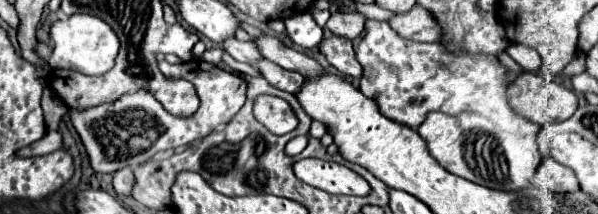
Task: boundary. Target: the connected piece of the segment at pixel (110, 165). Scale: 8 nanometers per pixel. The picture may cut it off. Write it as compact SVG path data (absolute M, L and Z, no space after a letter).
M160 59L158 65L166 77L182 77L194 85L200 97L198 111L190 117L176 117L168 113L158 103L158 99L146 89L122 95L118 101L112 101L110 105L96 105L94 109L70 109L72 125L78 131L82 145L88 153L90 165L96 173L112 175L122 167L140 165L160 151L188 145L196 139L204 139L216 129L216 125L228 123L246 103L246 79L234 71L224 71L202 59L180 63L180 67Z

